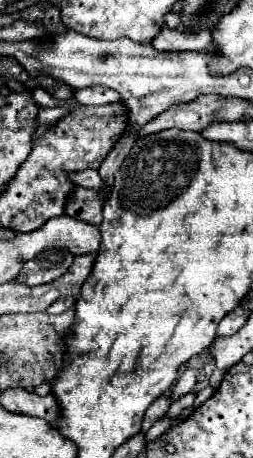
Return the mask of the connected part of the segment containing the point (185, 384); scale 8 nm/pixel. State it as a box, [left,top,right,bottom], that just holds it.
[171,367,201,401]

